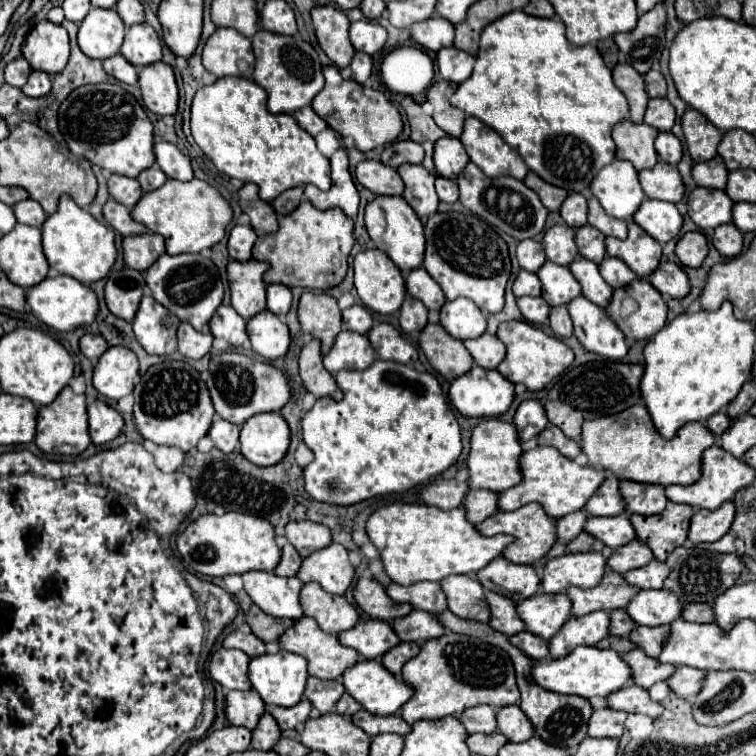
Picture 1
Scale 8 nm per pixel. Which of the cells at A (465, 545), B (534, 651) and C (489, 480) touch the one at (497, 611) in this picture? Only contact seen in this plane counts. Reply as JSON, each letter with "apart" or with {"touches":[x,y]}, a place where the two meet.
{"A":"apart","B":{"touches":[517,633]},"C":"apart"}

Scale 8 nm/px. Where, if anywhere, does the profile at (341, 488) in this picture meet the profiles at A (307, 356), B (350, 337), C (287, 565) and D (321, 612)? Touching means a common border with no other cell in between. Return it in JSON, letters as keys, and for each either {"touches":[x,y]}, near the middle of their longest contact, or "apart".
{"A":{"touches":[336,381]},"B":{"touches":[355,369]},"C":"apart","D":"apart"}

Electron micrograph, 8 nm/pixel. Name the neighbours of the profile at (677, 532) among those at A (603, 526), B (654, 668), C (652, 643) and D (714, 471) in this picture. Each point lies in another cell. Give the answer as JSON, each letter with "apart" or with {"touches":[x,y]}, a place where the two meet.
{"A":{"touches":[631,526]},"B":"apart","C":"apart","D":{"touches":[681,504]}}

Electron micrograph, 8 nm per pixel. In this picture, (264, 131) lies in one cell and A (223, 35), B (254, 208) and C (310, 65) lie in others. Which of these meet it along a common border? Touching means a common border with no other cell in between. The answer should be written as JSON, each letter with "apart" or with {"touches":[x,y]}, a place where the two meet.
{"A":{"touches":[233,75]},"B":{"touches":[258,191]},"C":{"touches":[267,99]}}

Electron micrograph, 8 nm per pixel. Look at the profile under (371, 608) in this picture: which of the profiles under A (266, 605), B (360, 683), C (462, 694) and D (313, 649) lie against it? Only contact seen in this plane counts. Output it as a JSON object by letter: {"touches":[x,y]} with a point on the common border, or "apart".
{"A":"apart","B":"apart","C":"apart","D":"apart"}

